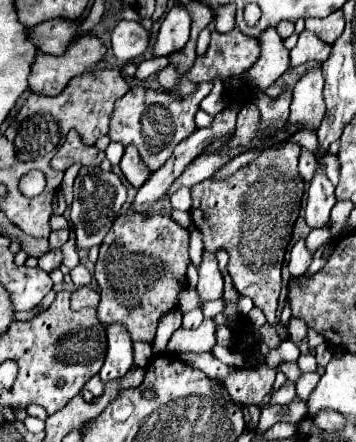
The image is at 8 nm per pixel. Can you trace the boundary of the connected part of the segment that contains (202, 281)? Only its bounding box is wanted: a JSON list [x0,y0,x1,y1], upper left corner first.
[196,252,223,302]

